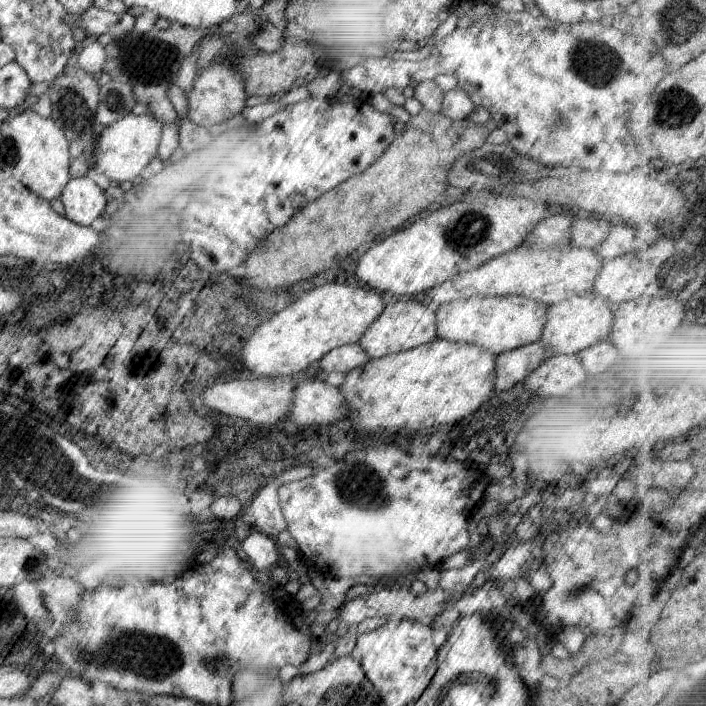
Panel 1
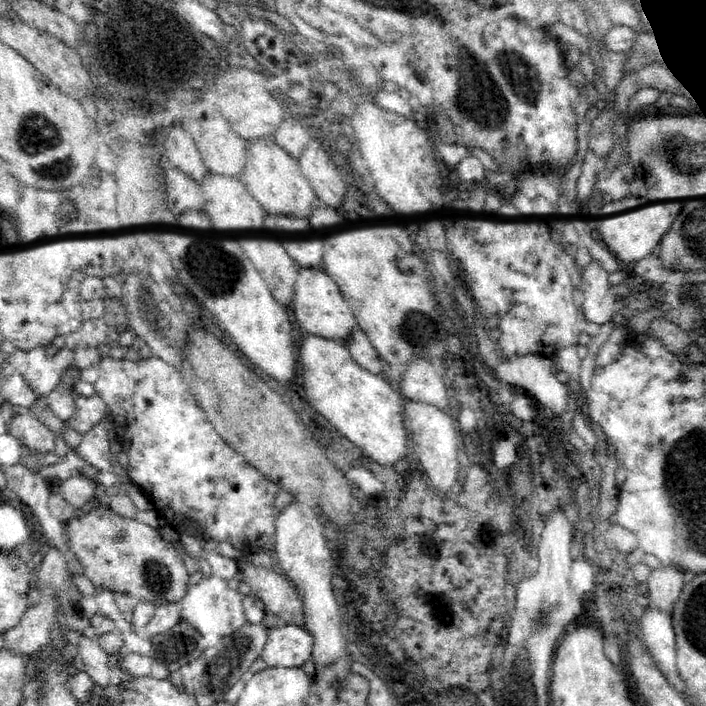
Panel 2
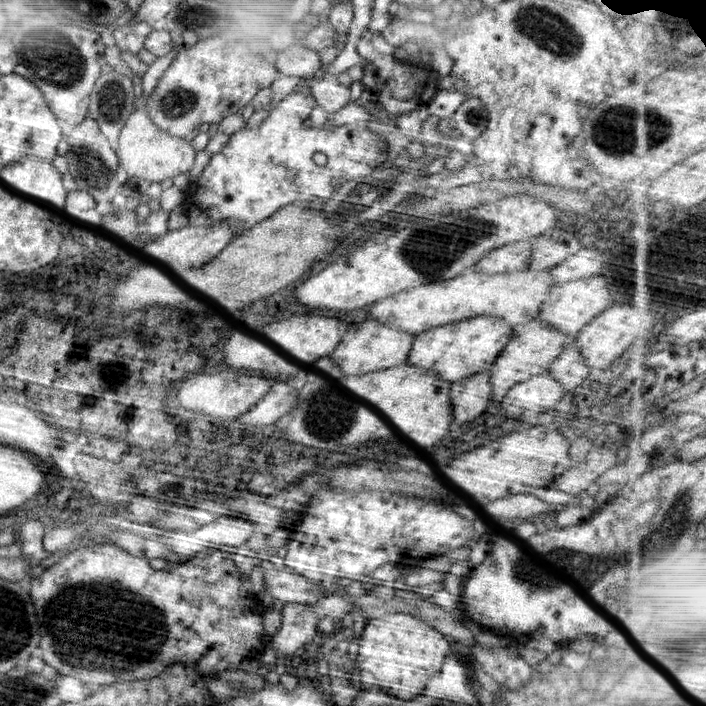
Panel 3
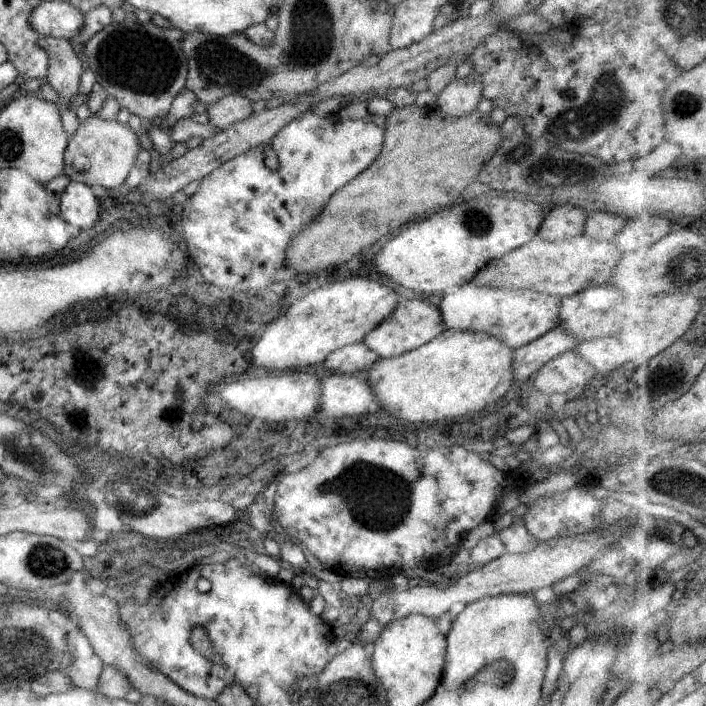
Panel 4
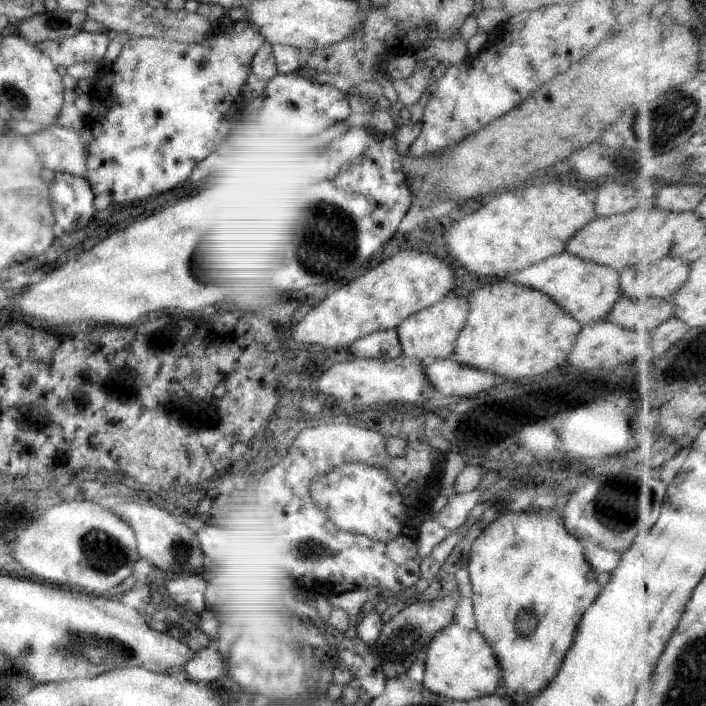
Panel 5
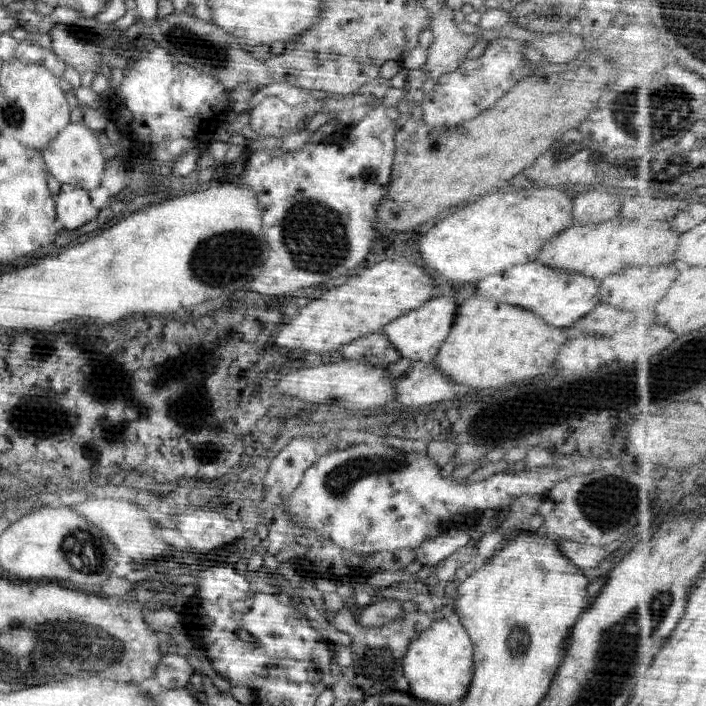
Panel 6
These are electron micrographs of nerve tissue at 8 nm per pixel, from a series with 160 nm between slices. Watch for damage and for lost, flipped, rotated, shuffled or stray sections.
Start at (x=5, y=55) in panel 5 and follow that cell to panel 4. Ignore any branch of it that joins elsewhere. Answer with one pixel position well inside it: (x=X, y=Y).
(x=27, y=136)

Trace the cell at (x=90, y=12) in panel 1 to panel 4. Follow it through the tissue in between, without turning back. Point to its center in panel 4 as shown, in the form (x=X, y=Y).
(x=55, y=18)

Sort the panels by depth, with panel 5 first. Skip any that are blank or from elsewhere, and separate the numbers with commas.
5, 6, 4, 1, 2, 3

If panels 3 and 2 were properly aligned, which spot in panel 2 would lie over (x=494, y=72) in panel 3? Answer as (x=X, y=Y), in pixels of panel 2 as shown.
(x=37, y=283)

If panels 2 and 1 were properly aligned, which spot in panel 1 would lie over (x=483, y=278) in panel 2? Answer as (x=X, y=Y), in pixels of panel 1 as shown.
(x=372, y=496)

